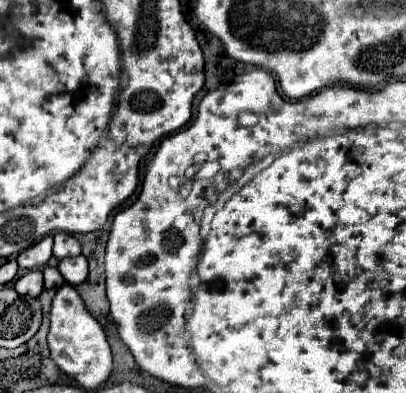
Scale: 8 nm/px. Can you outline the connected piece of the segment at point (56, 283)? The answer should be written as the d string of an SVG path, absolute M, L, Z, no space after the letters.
M45 267L43 275L45 275L45 289L55 289L55 287L61 287L65 283L65 279L57 267Z

